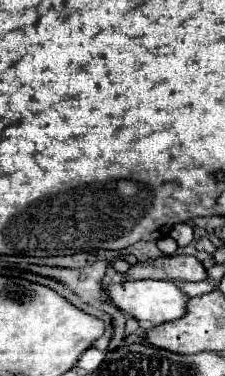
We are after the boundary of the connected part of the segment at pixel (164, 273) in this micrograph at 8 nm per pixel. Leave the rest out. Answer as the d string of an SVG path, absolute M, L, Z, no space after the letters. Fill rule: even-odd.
M162 256L152 262L140 262L130 268L126 274L128 280L142 280L142 278L158 278L158 280L190 280L202 282L208 280L206 268L194 256Z

